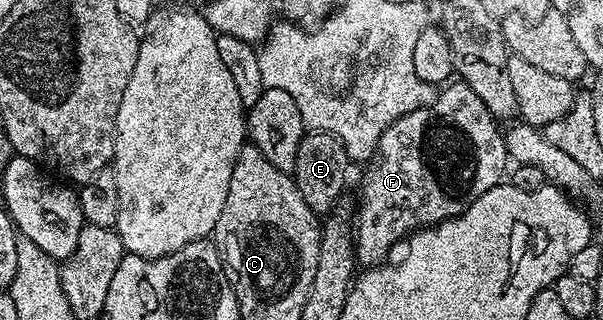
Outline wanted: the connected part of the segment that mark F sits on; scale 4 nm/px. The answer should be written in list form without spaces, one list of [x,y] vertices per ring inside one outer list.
[[[454,81],[439,90],[432,105],[400,117],[382,131],[377,152],[362,179],[362,196],[358,199],[358,223],[353,228],[354,254],[363,268],[383,263],[392,245],[423,228],[463,215],[488,189],[499,186],[508,175],[506,141],[499,120],[464,82]]]

